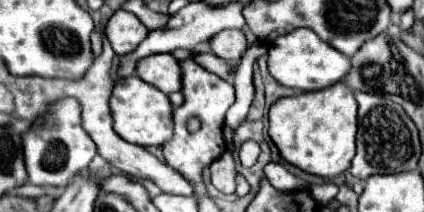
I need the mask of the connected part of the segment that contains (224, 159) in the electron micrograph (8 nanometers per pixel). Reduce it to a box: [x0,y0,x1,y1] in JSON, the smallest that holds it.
[210,150,236,194]

